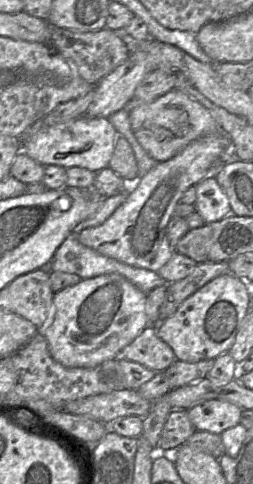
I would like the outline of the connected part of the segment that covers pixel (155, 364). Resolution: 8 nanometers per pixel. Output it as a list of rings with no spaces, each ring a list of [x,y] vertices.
[[[149,325],[119,354],[155,371],[163,372],[177,359],[172,348],[157,334],[157,325]]]

